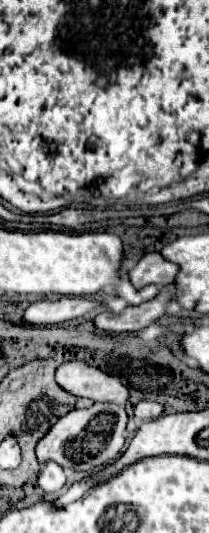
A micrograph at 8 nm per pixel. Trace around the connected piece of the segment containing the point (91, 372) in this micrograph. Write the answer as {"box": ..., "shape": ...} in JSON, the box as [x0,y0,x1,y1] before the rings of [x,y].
{"box":[56,360,128,406],"shape":[[[70,360],[56,368],[56,382],[68,388],[74,396],[92,398],[94,402],[114,402],[124,406],[128,402],[128,388],[118,376],[106,374],[98,366]]]}

